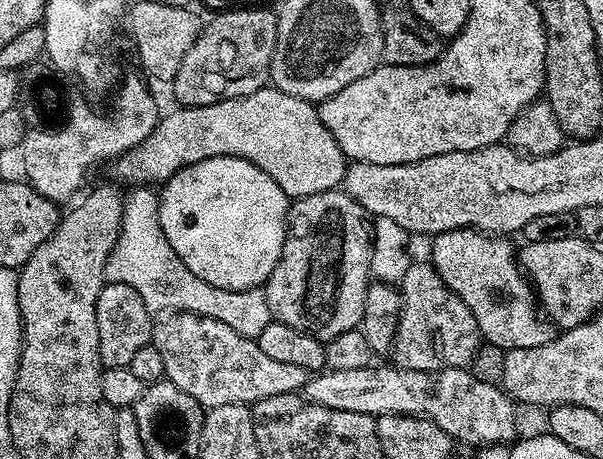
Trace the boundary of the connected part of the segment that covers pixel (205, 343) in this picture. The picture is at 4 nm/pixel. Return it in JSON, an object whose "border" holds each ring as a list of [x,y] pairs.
{"border":[[[190,312],[160,313],[153,321],[151,342],[163,357],[164,379],[179,386],[183,394],[191,394],[206,410],[232,404],[252,406],[275,394],[300,393],[311,375],[303,366],[275,362],[259,350],[254,337],[231,330],[227,322]]]}

